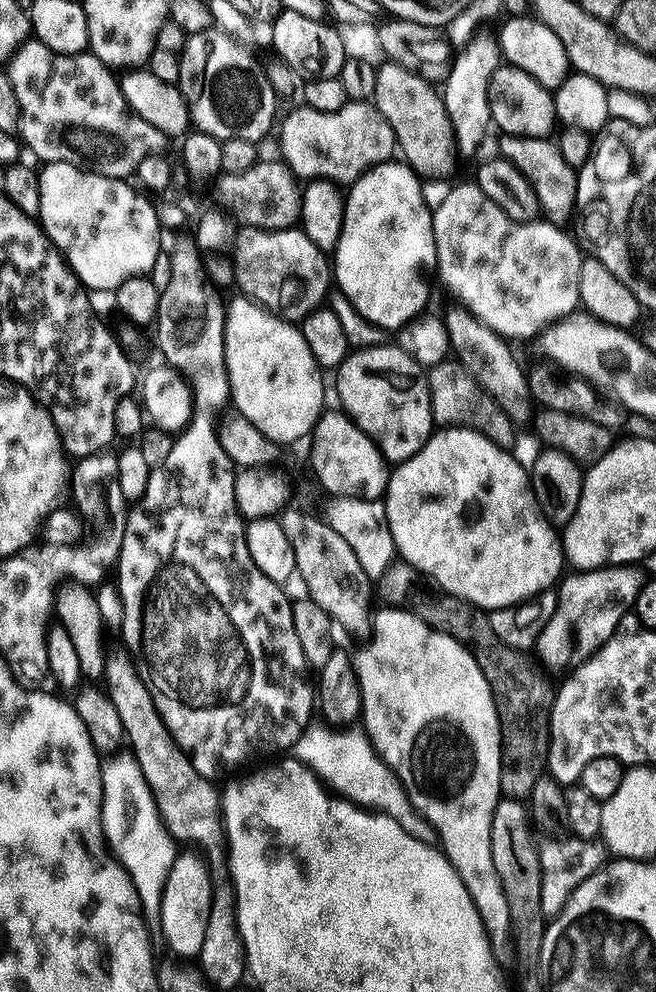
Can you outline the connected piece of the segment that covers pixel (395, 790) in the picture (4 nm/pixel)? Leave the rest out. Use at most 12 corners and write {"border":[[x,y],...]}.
{"border":[[309,722],[298,745],[335,795],[403,821],[408,796],[368,735]]}

